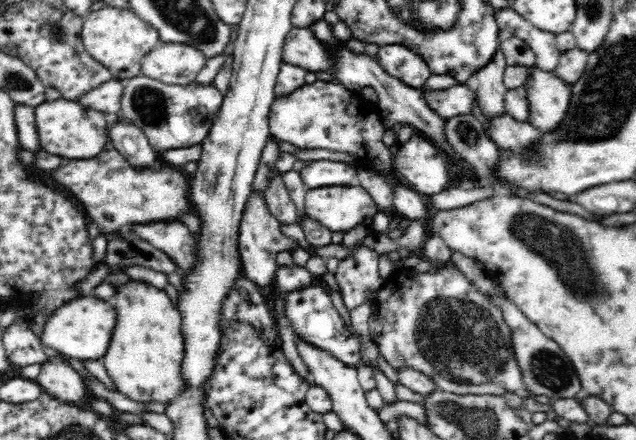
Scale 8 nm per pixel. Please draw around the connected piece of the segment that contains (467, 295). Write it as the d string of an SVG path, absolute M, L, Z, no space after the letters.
M436 264L431 270L426 272L419 272L415 268L399 267L394 268L390 276L382 281L381 289L375 294L376 297L372 303L371 319L369 321L369 329L373 334L373 342L377 344L380 356L391 366L393 369L414 369L427 377L430 377L433 382L437 384L443 391L447 391L457 395L495 395L501 397L505 393L514 393L517 397L523 399L535 398L535 392L527 388L517 354L513 353L513 328L505 322L503 310L494 301L490 299L485 293L481 293L477 285L467 276L461 272L457 266L453 265L438 265Z

